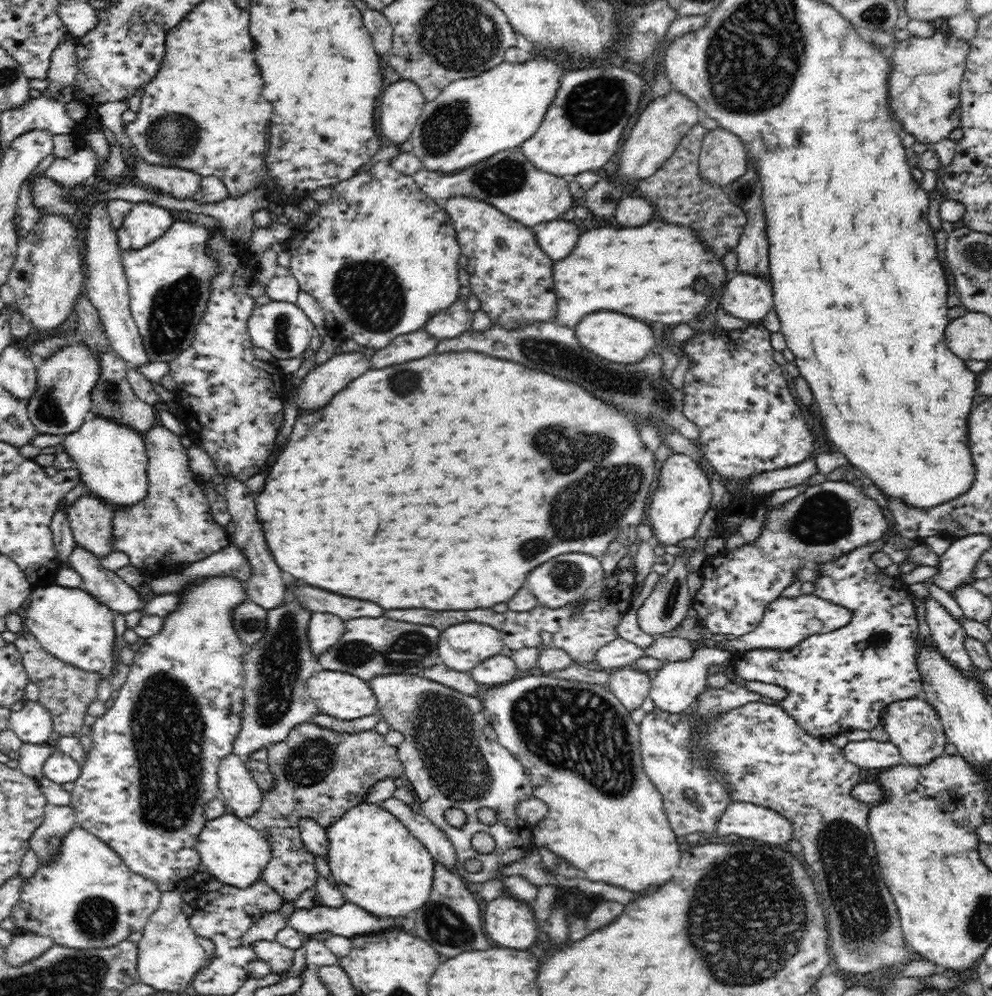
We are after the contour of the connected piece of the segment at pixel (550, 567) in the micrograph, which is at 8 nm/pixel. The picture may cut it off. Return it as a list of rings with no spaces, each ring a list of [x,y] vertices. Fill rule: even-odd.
[[[584,553],[559,554],[550,558],[542,566],[534,568],[532,574],[526,578],[526,588],[537,598],[540,605],[548,608],[560,608],[570,605],[580,598],[584,598],[586,590],[597,586],[603,580],[604,571],[600,565],[600,558]]]

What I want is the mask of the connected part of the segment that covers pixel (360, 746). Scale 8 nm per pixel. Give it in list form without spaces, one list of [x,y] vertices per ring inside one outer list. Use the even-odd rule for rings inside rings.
[[[314,722],[300,723],[294,726],[286,740],[273,743],[267,747],[268,768],[274,778],[271,790],[263,791],[262,804],[254,814],[246,817],[246,824],[259,830],[271,846],[270,862],[262,870],[260,879],[266,881],[271,889],[282,897],[284,902],[297,900],[305,890],[314,888],[319,876],[315,867],[315,858],[310,854],[301,839],[299,824],[305,818],[316,821],[324,830],[332,826],[338,818],[365,802],[365,796],[372,786],[384,780],[405,778],[397,748],[385,742],[385,737],[372,731],[356,734],[339,733],[322,728]]]

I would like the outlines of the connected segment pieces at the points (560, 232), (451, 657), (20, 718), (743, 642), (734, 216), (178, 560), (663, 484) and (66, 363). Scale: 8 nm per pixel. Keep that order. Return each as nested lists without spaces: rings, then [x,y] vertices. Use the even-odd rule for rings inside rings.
[[[558,218],[554,221],[542,222],[531,228],[539,247],[554,261],[566,258],[578,238],[580,230],[572,221],[567,222]]]
[[[456,624],[440,634],[438,652],[442,664],[469,673],[482,661],[502,654],[506,646],[502,633],[487,624]]]
[[[28,701],[22,710],[10,714],[9,728],[23,743],[43,745],[53,732],[52,714],[38,701]]]
[[[814,594],[799,595],[794,598],[778,597],[765,610],[760,624],[748,634],[734,637],[734,640],[722,639],[723,650],[731,654],[751,652],[752,650],[776,650],[786,652],[806,641],[815,634],[826,634],[842,628],[853,617],[853,610],[832,604]]]
[[[699,123],[678,143],[672,158],[654,176],[637,182],[636,188],[642,191],[654,208],[656,217],[670,224],[689,225],[698,231],[702,241],[718,256],[724,256],[736,248],[748,224],[747,211],[734,205],[726,194],[726,189],[711,186],[699,174],[699,156],[702,138],[707,133]]]
[[[156,424],[146,432],[144,435],[146,442],[146,451],[147,457],[149,460],[147,466],[147,475],[148,475],[148,486],[146,490],[146,498],[142,498],[140,502],[134,502],[132,506],[129,507],[117,507],[114,508],[113,514],[113,540],[112,540],[112,550],[118,550],[120,552],[124,552],[129,556],[129,561],[132,565],[140,568],[156,568],[159,566],[170,566],[173,565],[176,568],[179,565],[182,565],[186,562],[193,563],[196,561],[204,560],[204,558],[208,558],[211,554],[222,550],[222,548],[226,548],[228,546],[231,537],[228,535],[224,526],[220,526],[218,522],[214,520],[214,517],[211,515],[211,508],[209,507],[209,499],[208,496],[211,493],[209,490],[209,486],[207,483],[201,482],[195,474],[190,469],[187,448],[182,445],[182,440],[176,434],[172,433],[168,428],[164,427],[162,424]]]
[[[672,453],[658,468],[658,483],[648,506],[648,518],[656,538],[664,545],[675,545],[696,534],[700,520],[711,509],[712,491],[706,474],[687,454]]]
[[[78,338],[78,343],[60,346],[36,368],[34,394],[26,403],[30,420],[39,434],[60,436],[76,432],[91,415],[91,392],[101,377],[102,353]]]

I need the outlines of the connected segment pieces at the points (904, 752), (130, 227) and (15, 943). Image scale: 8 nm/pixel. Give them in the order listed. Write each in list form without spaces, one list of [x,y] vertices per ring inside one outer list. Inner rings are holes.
[[[924,698],[894,702],[885,708],[882,714],[881,723],[887,736],[890,737],[890,742],[898,747],[900,755],[908,765],[923,767],[929,765],[936,757],[943,755],[945,746],[948,744],[947,737],[941,728],[940,716]]]
[[[150,202],[134,203],[117,232],[121,250],[139,249],[156,242],[175,224],[174,213]]]
[[[32,933],[18,934],[13,938],[12,944],[5,948],[4,961],[10,967],[21,967],[42,956],[52,945],[54,941],[44,936]]]

